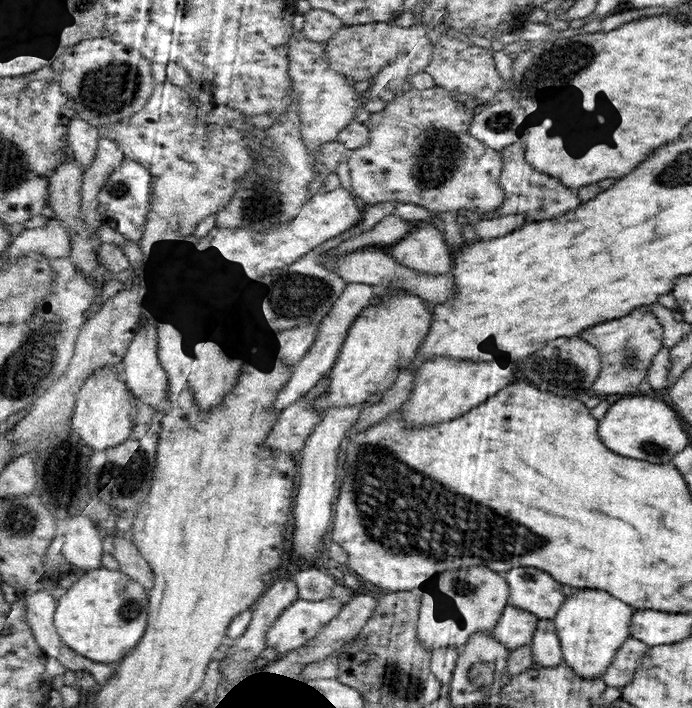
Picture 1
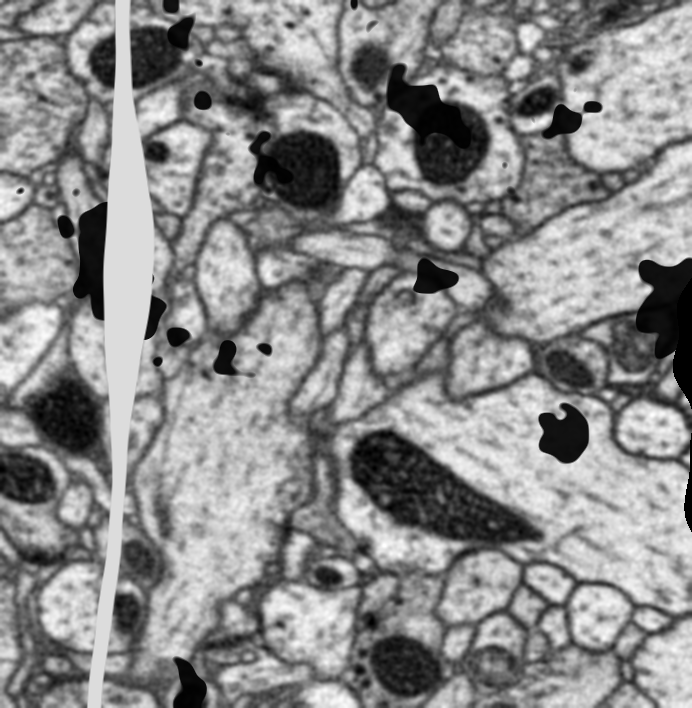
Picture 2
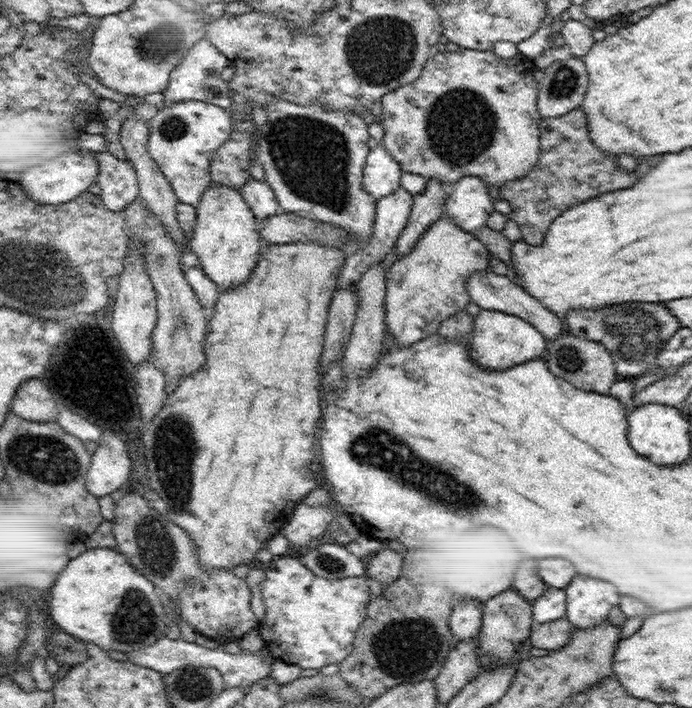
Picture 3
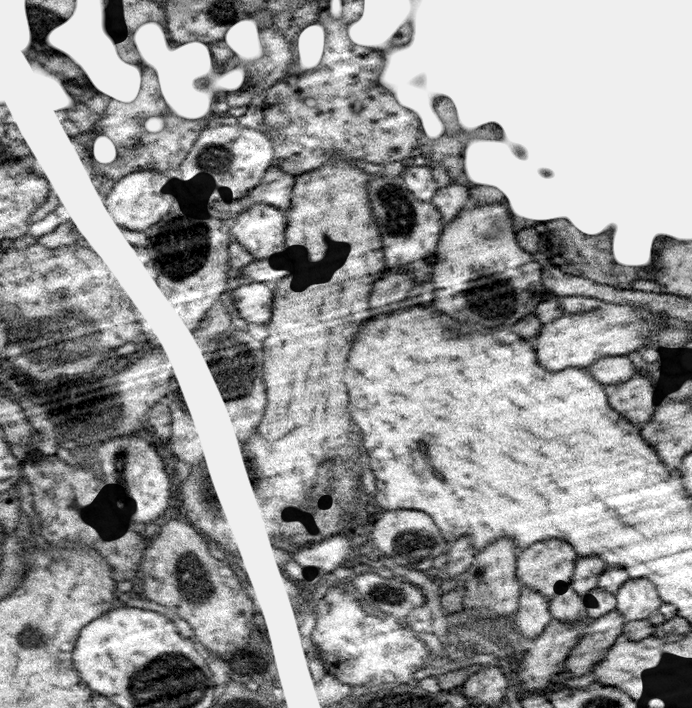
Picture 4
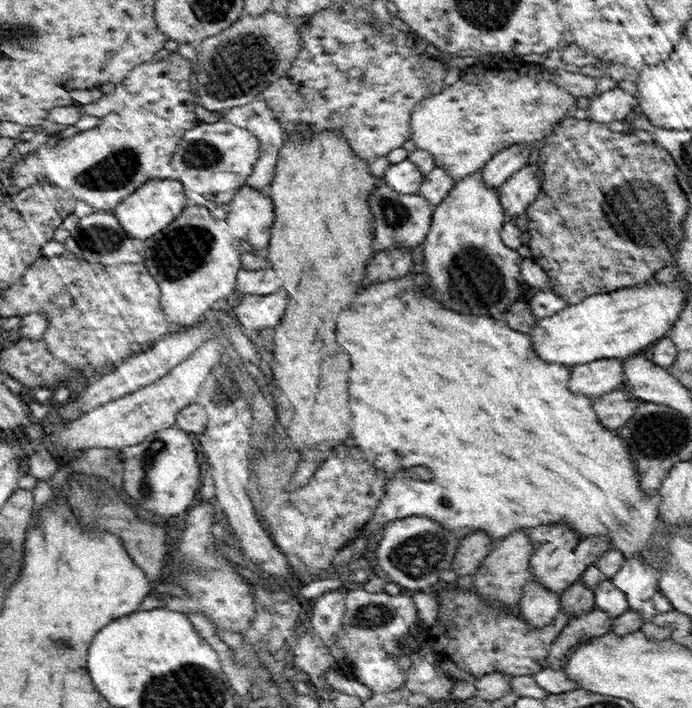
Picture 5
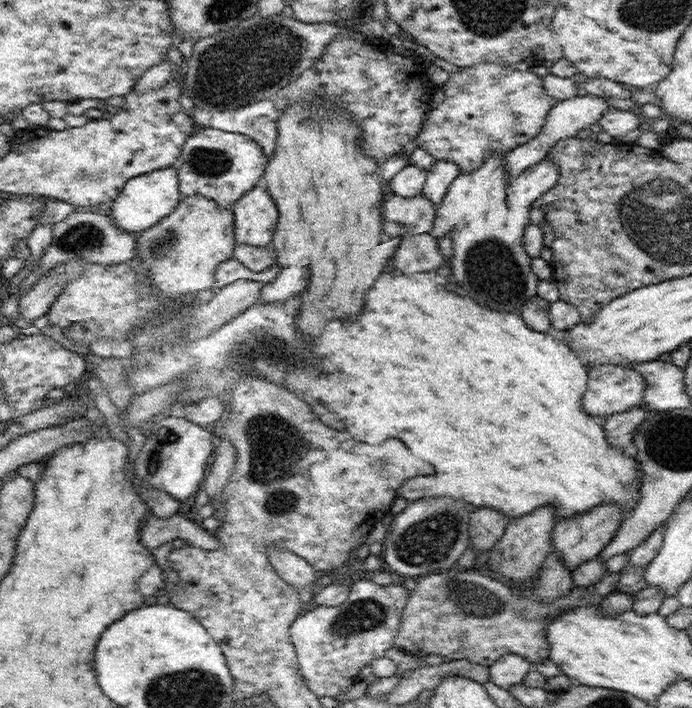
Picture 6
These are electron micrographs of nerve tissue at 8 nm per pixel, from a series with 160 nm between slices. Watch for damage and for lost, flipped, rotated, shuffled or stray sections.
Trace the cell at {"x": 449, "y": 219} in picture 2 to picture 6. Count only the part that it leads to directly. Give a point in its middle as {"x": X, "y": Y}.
{"x": 537, "y": 181}

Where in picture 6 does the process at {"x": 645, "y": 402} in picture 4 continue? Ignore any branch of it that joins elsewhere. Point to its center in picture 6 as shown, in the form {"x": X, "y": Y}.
{"x": 620, "y": 429}

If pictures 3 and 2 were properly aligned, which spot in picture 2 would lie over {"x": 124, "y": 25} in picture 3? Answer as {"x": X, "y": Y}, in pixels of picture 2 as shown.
{"x": 93, "y": 42}

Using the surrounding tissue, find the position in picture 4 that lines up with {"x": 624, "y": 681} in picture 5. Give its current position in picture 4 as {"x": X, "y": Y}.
{"x": 620, "y": 672}

